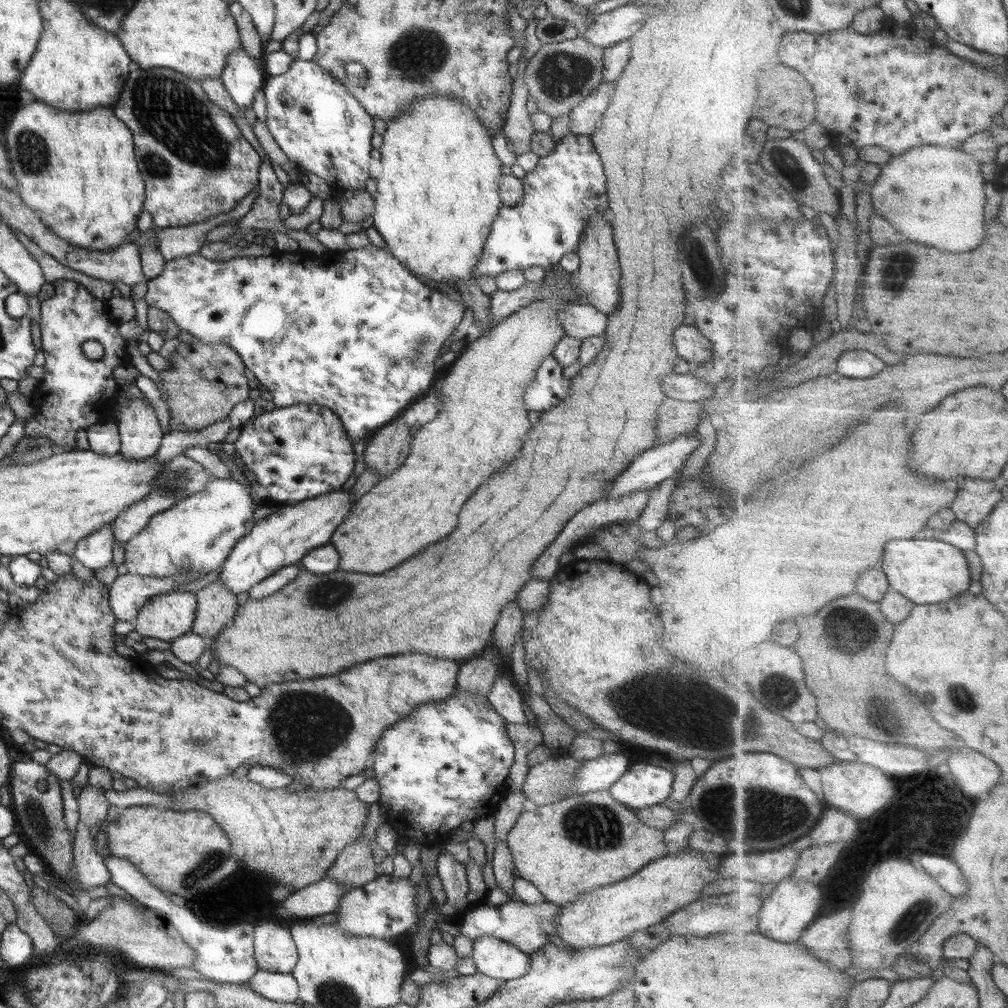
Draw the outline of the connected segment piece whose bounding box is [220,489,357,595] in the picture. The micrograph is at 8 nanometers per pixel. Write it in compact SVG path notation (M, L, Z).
M340 489L295 505L277 507L266 518L259 518L250 532L241 538L222 564L220 579L235 595L250 590L254 584L272 576L284 566L300 562L313 549L328 545L333 532L348 516L357 500L348 489Z

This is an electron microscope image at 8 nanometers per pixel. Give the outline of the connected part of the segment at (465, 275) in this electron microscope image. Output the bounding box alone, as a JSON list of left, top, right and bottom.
[370,96,503,285]

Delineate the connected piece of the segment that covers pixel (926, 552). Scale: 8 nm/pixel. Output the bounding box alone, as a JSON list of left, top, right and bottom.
[884,539,972,605]

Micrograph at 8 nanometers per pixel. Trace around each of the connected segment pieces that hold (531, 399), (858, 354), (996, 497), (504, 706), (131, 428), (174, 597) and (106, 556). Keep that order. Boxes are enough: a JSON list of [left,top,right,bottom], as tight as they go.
[[524,353,572,414],[838,350,888,378],[951,476,1006,530],[487,669,526,723],[114,392,164,460],[132,590,196,642],[73,524,116,571]]

